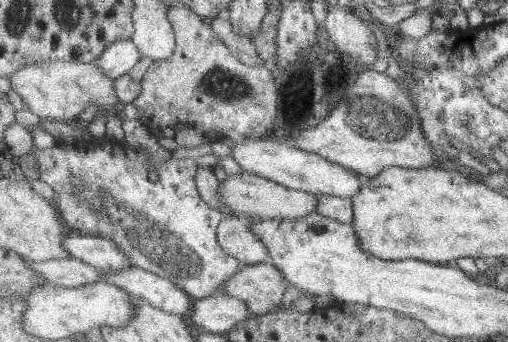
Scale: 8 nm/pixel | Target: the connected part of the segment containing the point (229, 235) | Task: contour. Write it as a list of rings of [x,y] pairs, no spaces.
[[[225,214],[218,226],[217,235],[226,253],[238,258],[244,265],[270,261],[268,247],[238,215]]]

